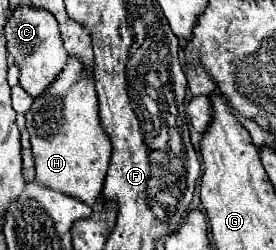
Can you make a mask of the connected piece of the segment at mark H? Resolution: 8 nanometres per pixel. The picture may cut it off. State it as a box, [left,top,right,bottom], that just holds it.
[26,55,112,205]

